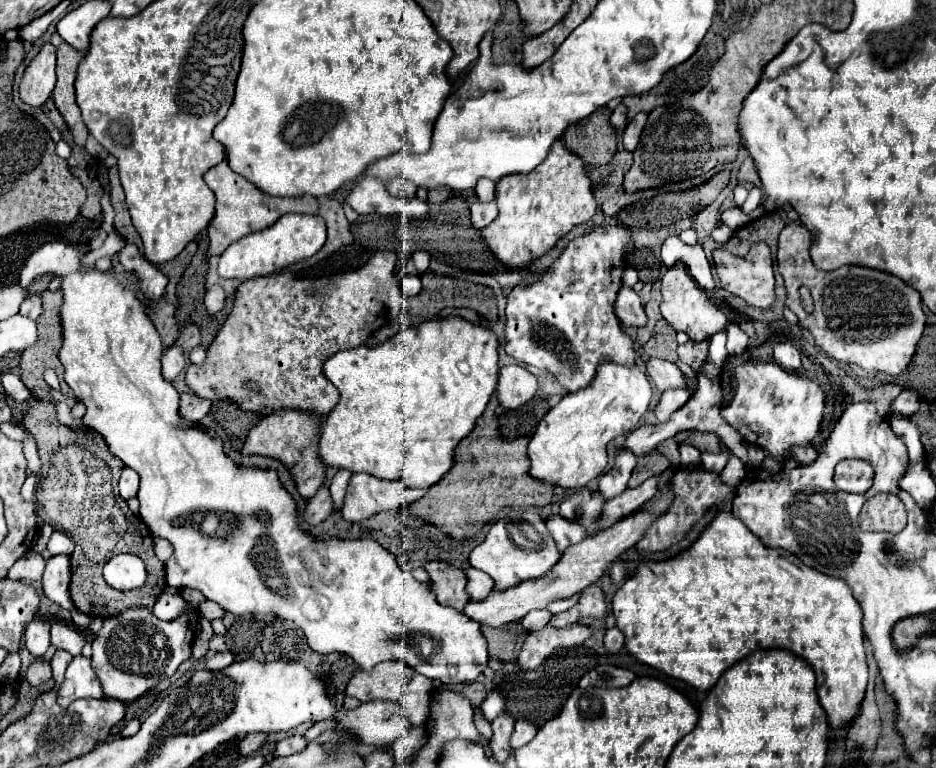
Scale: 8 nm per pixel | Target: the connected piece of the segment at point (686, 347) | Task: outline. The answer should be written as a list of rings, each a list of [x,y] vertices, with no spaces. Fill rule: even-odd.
[[[688,340],[686,344],[678,346],[678,358],[682,362],[686,362],[690,368],[694,368],[696,372],[702,368],[706,356],[708,356],[708,342],[692,342],[692,340]]]

